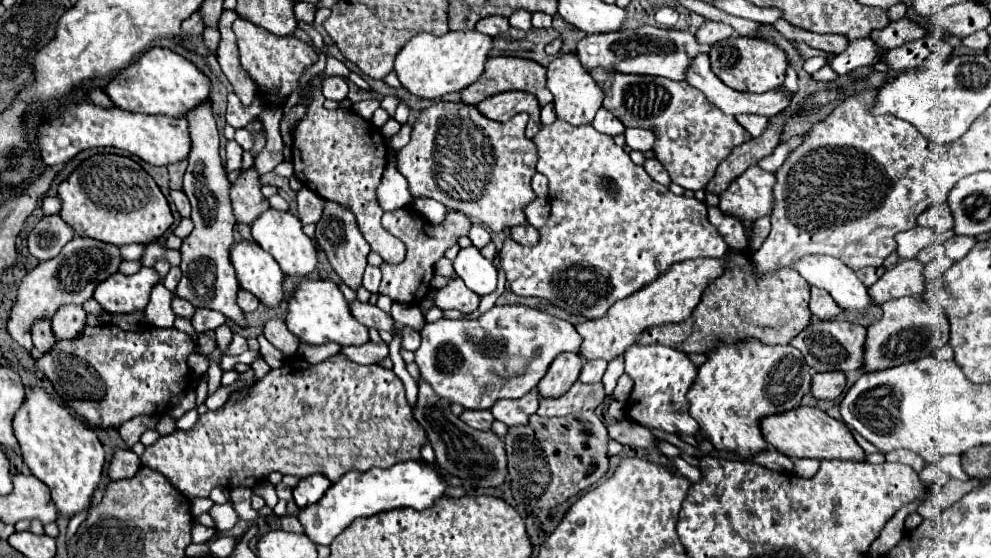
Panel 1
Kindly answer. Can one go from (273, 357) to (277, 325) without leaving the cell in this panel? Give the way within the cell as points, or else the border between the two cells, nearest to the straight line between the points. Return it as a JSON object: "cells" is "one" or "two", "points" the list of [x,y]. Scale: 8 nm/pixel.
{"cells":"two","points":[[262,332],[268,339],[268,342],[280,350],[285,358]]}

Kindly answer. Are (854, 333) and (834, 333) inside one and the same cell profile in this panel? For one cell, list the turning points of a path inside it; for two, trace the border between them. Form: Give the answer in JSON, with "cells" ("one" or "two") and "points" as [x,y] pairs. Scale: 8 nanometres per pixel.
{"cells":"one","points":[[844,334]]}

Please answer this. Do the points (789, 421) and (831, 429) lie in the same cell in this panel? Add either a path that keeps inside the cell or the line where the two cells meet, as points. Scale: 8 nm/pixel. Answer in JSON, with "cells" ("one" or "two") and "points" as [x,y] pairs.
{"cells":"one","points":[[809,434]]}

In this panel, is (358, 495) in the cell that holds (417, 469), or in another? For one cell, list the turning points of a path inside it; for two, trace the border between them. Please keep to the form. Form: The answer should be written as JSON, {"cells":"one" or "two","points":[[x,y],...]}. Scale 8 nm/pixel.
{"cells":"one","points":[[412,487]]}

